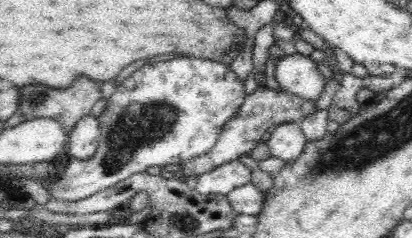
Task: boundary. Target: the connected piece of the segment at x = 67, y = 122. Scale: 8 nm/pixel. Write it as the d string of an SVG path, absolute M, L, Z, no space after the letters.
M87 76L75 78L75 82L71 82L71 86L63 89L54 89L45 85L27 85L20 87L20 107L18 112L21 112L26 120L41 116L54 118L62 124L64 131L69 133L70 130L73 130L75 122L81 116L89 114L94 104L102 96L101 84L99 82L91 82Z

